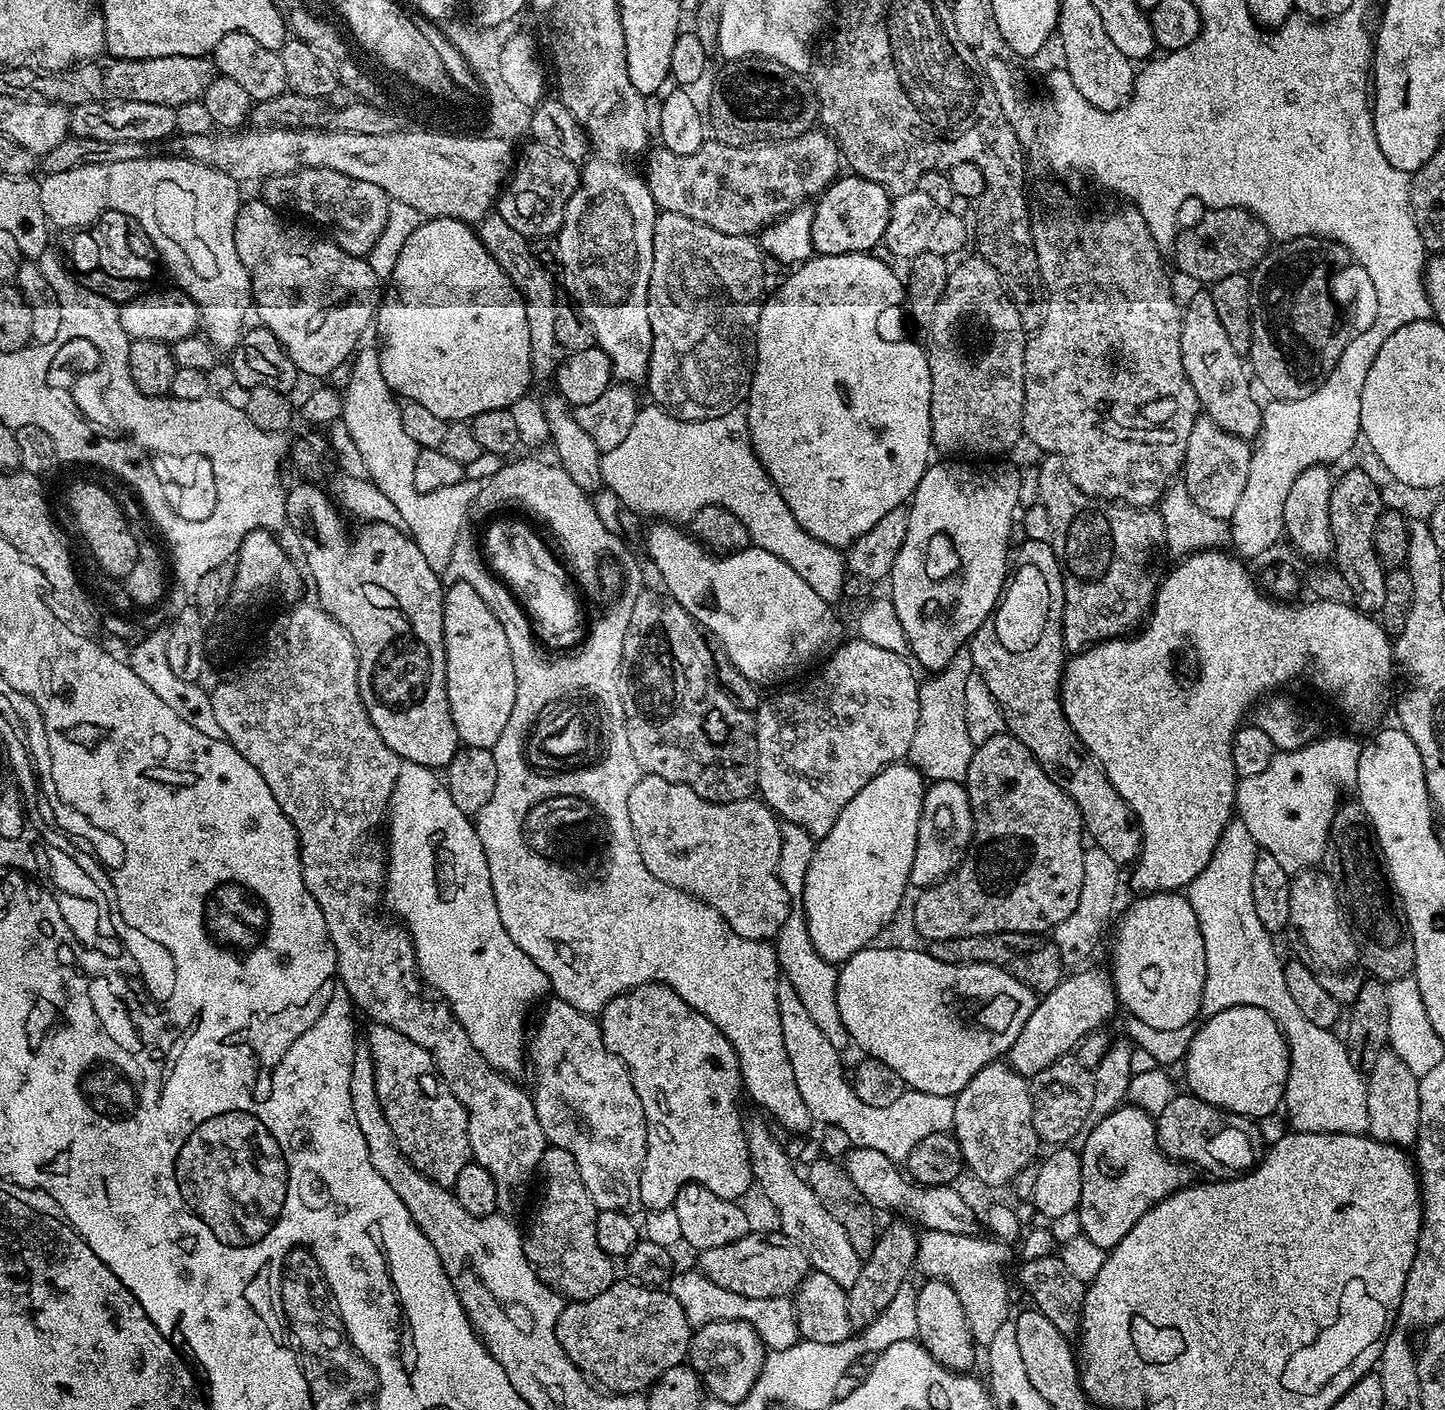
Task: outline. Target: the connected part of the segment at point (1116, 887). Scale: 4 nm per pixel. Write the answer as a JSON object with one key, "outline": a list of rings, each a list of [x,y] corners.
{"outline":[[[1095,846],[1085,847],[1082,858],[1082,894],[1078,897],[1078,906],[1074,906],[1074,914],[1070,914],[1070,918],[1066,918],[1050,933],[1051,943],[1056,945],[1066,966],[1083,965],[1087,961],[1084,959],[1095,950],[1104,923],[1113,919],[1112,907],[1115,906],[1116,895],[1120,892],[1120,872],[1121,865],[1116,864],[1114,858],[1106,854],[1106,850]]]}

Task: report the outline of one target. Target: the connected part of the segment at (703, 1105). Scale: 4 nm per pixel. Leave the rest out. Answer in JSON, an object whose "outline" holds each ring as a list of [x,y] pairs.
{"outline":[[[643,984],[618,994],[598,1013],[598,1023],[606,1050],[618,1057],[632,1075],[646,1114],[648,1149],[640,1175],[640,1204],[648,1212],[672,1208],[684,1184],[701,1184],[706,1190],[714,1190],[718,1198],[739,1201],[754,1181],[740,1116],[742,1077],[736,1051],[726,1034],[664,984]]]}

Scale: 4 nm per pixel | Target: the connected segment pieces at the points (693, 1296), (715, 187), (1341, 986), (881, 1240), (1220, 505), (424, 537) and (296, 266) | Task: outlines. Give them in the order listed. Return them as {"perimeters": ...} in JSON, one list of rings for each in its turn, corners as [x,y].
{"perimeters":[[[[699,1270],[692,1272],[677,1271],[666,1285],[667,1291],[682,1306],[689,1324],[699,1326],[715,1320],[741,1320],[748,1323],[765,1349],[777,1352],[786,1350],[786,1346],[794,1346],[801,1339],[796,1321],[796,1305],[789,1297],[778,1298],[742,1298],[742,1294],[730,1294],[730,1290],[722,1290],[718,1282],[710,1282]]],[[[813,130],[798,138],[747,148],[735,148],[712,138],[701,148],[694,150],[694,154],[682,156],[662,146],[656,146],[656,149],[648,156],[646,179],[657,209],[677,212],[694,222],[705,224],[714,230],[722,230],[722,234],[743,236],[763,232],[769,224],[787,216],[795,208],[808,202],[808,199],[811,201],[819,197],[820,193],[837,179],[836,156],[838,160],[837,145],[831,135],[824,130]]],[[[1323,870],[1295,873],[1291,881],[1288,928],[1296,939],[1295,959],[1302,961],[1310,974],[1318,978],[1318,983],[1325,988],[1326,994],[1330,994],[1330,998],[1334,998],[1341,1006],[1350,1006],[1354,998],[1358,998],[1358,990],[1362,990],[1366,972],[1352,929],[1340,911],[1334,882],[1330,882],[1328,873]]],[[[903,1218],[893,1219],[893,1224],[888,1224],[879,1229],[874,1250],[863,1257],[858,1279],[854,1286],[846,1289],[848,1293],[848,1309],[850,1310],[850,1322],[853,1329],[859,1330],[868,1327],[870,1322],[886,1306],[890,1306],[894,1294],[898,1294],[898,1286],[902,1286],[908,1279],[908,1271],[911,1273],[916,1259],[918,1232],[909,1221]]],[[[1198,418],[1192,423],[1188,441],[1184,447],[1182,461],[1182,483],[1184,489],[1214,518],[1231,521],[1234,506],[1238,506],[1238,498],[1242,498],[1242,490],[1246,490],[1246,474],[1252,461],[1252,448],[1249,441],[1238,438],[1207,418]]],[[[379,359],[360,360],[354,364],[351,365],[348,385],[342,388],[342,419],[362,454],[367,479],[376,484],[378,490],[382,490],[382,494],[386,494],[386,498],[390,498],[402,513],[406,531],[415,540],[418,550],[422,550],[426,562],[430,562],[437,574],[447,573],[454,546],[461,539],[464,519],[478,494],[481,481],[465,478],[454,486],[446,486],[446,490],[420,492],[418,486],[414,486],[414,458],[418,458],[420,449],[416,447],[414,438],[409,438],[406,430],[402,430],[401,401],[386,384]]],[[[263,198],[256,200],[245,199],[241,203],[238,214],[236,215],[236,226],[234,228],[234,244],[238,250],[238,256],[242,258],[242,262],[248,268],[248,277],[252,279],[252,298],[254,301],[254,312],[260,315],[259,323],[265,328],[269,328],[274,334],[274,338],[278,338],[278,342],[282,342],[282,346],[290,354],[290,358],[294,362],[297,373],[308,376],[328,376],[335,368],[340,368],[344,363],[349,363],[348,355],[355,350],[360,344],[360,339],[364,336],[367,328],[373,327],[376,314],[382,299],[382,281],[376,277],[374,270],[370,270],[367,259],[363,256],[351,256],[346,250],[342,250],[335,240],[327,235],[315,236],[311,232],[311,227],[303,228],[300,224],[291,224],[288,220],[283,220],[279,216],[277,209],[273,205],[268,204]]]]}

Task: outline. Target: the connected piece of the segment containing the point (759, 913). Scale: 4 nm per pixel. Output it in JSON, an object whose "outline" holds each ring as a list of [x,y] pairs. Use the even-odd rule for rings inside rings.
{"outline":[[[647,774],[630,790],[630,826],[646,862],[646,870],[654,878],[662,878],[670,886],[690,894],[695,900],[710,905],[742,938],[771,941],[782,930],[790,910],[790,898],[778,878],[781,821],[775,812],[759,798],[715,804],[702,798],[678,782],[666,782]]]}

